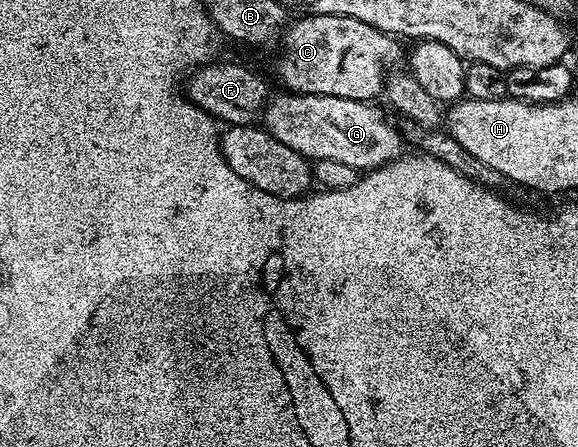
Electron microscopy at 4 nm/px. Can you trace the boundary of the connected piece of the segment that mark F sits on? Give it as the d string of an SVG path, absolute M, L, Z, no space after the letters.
M212 60L207 65L190 71L185 82L187 101L227 126L250 126L258 123L263 107L269 101L266 80L257 71L250 70L239 62L219 61Z

